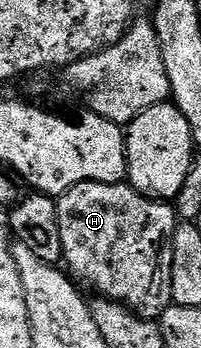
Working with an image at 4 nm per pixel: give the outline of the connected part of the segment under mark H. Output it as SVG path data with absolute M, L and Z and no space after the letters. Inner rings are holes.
M83 182L56 197L56 202L68 275L86 289L94 288L98 297L119 302L144 320L160 318L173 303L171 250L179 223L176 207L139 194L127 182Z

